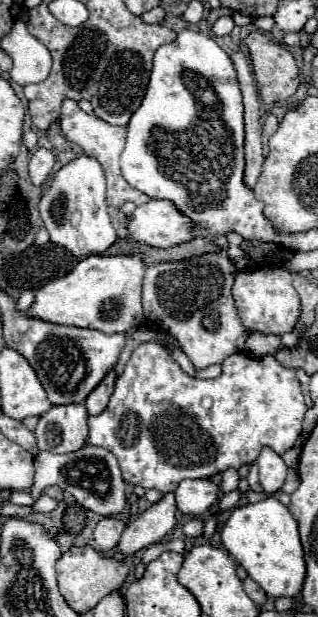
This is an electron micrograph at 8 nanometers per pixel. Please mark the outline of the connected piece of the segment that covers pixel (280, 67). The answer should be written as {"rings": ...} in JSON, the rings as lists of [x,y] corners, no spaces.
{"rings":[[[254,31],[244,43],[248,45],[252,67],[256,73],[256,83],[260,97],[266,105],[282,103],[296,93],[300,85],[298,65],[294,55],[276,43],[270,35]]]}

